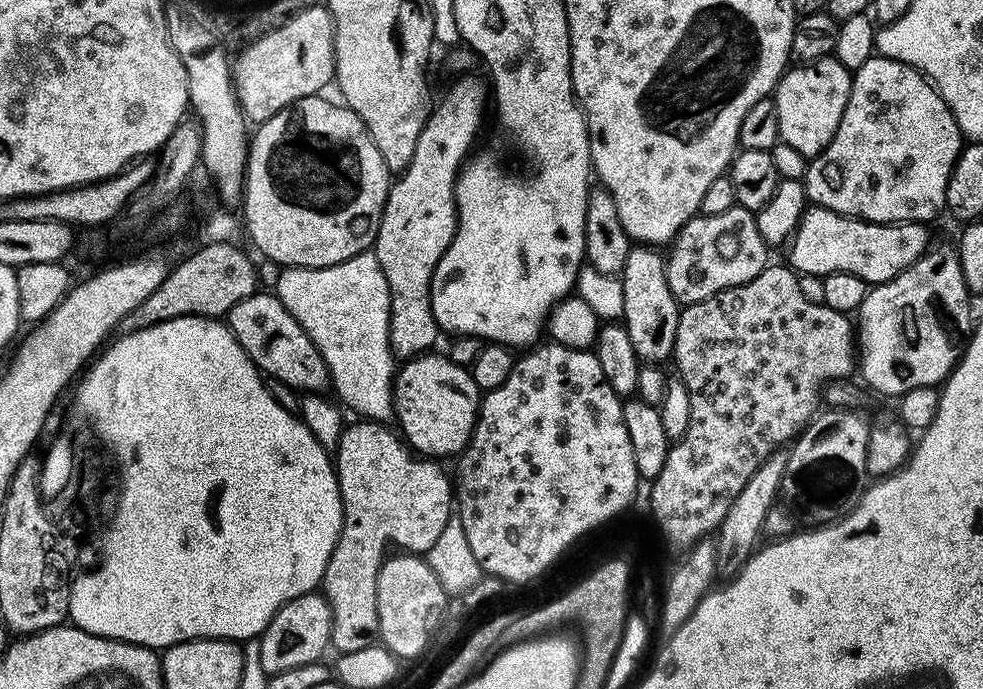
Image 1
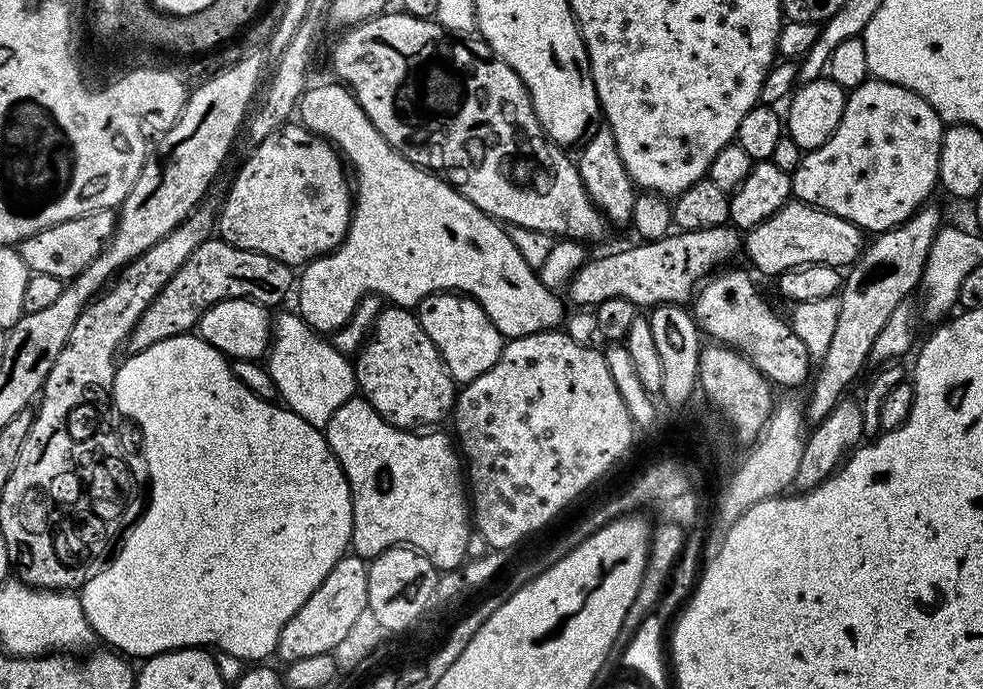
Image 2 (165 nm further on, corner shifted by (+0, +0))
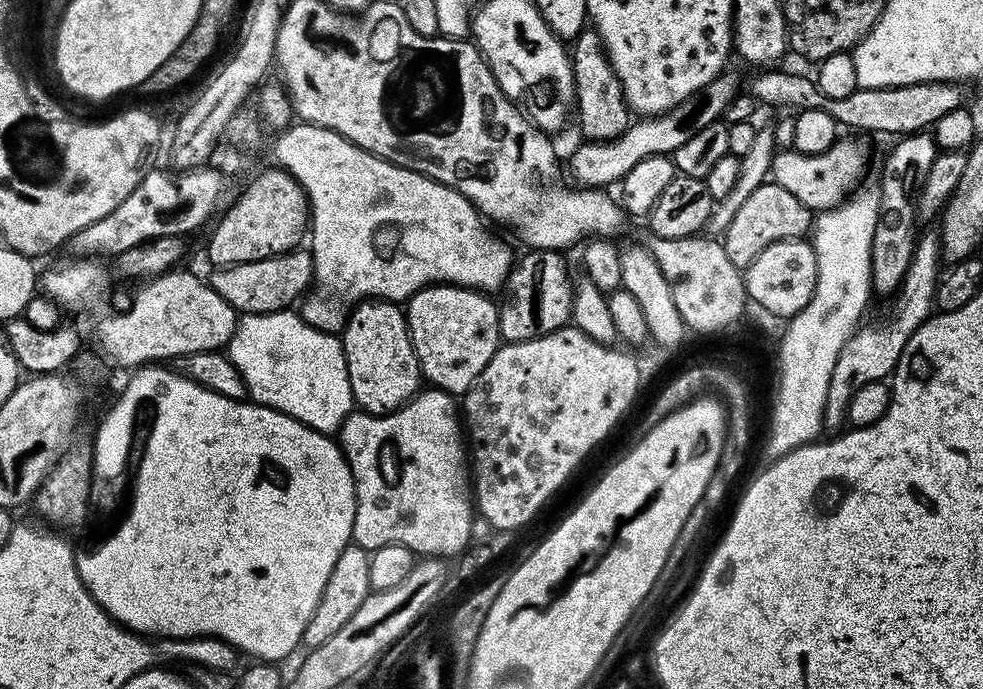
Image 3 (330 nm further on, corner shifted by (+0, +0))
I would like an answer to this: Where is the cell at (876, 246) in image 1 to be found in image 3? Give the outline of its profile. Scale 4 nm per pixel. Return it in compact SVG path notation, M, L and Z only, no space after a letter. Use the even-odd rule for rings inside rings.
M765 182L739 207L734 220L722 235L722 243L730 262L734 262L736 268L746 270L752 265L754 258L758 258L758 254L766 250L766 246L779 240L799 240L807 237L813 227L813 209L798 202L794 194L782 190L782 186L775 182Z

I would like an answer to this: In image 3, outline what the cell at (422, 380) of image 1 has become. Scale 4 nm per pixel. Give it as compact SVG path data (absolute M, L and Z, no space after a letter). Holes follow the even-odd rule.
M375 298L359 301L348 313L342 343L346 370L350 374L350 390L357 409L369 412L371 416L385 416L407 404L421 391L420 363L408 333L405 309L399 303Z

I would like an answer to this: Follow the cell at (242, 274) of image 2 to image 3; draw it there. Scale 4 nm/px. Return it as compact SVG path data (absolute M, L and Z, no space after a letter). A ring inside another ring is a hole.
M297 246L291 252L270 258L216 268L210 276L212 289L240 314L266 314L291 309L314 284L312 253L302 249Z

